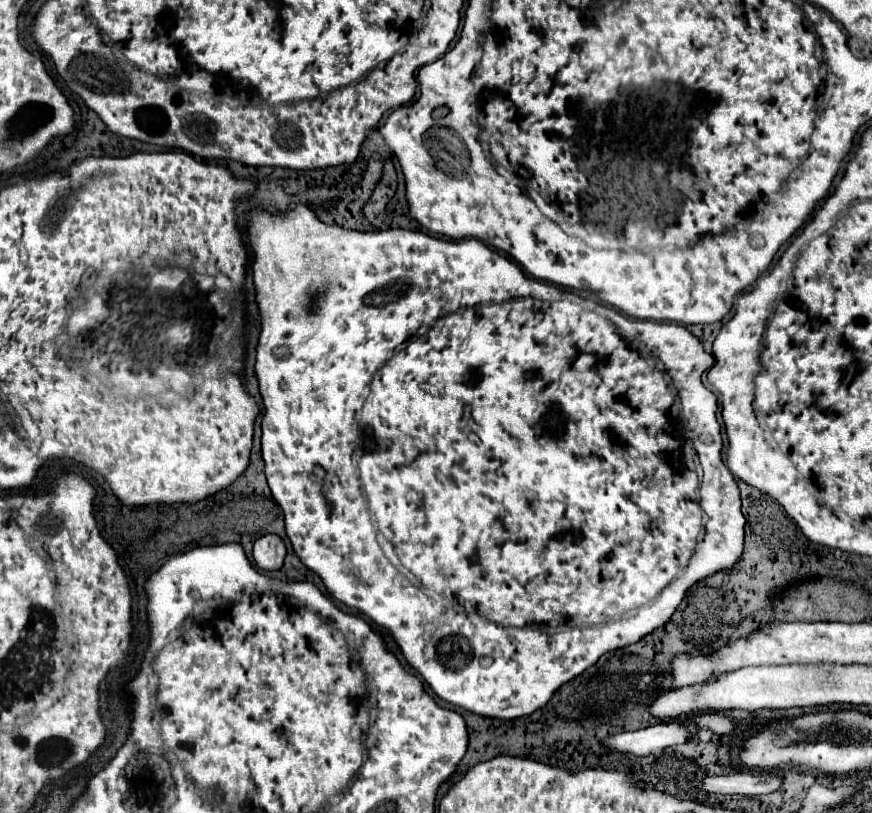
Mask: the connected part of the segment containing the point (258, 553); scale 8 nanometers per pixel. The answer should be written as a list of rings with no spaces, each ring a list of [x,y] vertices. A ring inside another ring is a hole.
[[[266,534],[254,542],[252,556],[260,570],[274,572],[274,570],[282,568],[286,548],[284,548],[284,542],[276,534]]]

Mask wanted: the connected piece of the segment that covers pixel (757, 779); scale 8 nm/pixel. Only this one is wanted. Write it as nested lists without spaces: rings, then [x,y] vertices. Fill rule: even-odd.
[[[734,772],[728,776],[706,776],[700,782],[702,792],[718,792],[718,794],[768,794],[778,790],[780,778],[774,774],[762,774],[762,776],[752,776],[752,774],[742,774]]]

